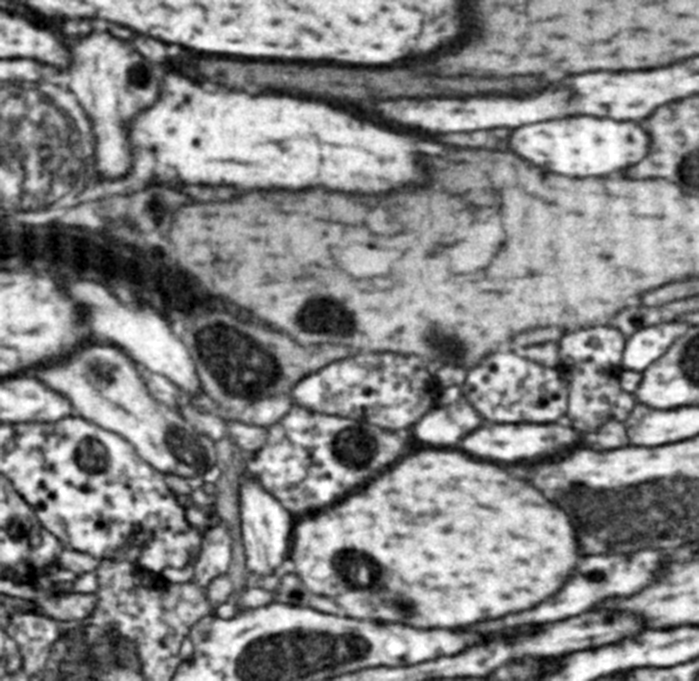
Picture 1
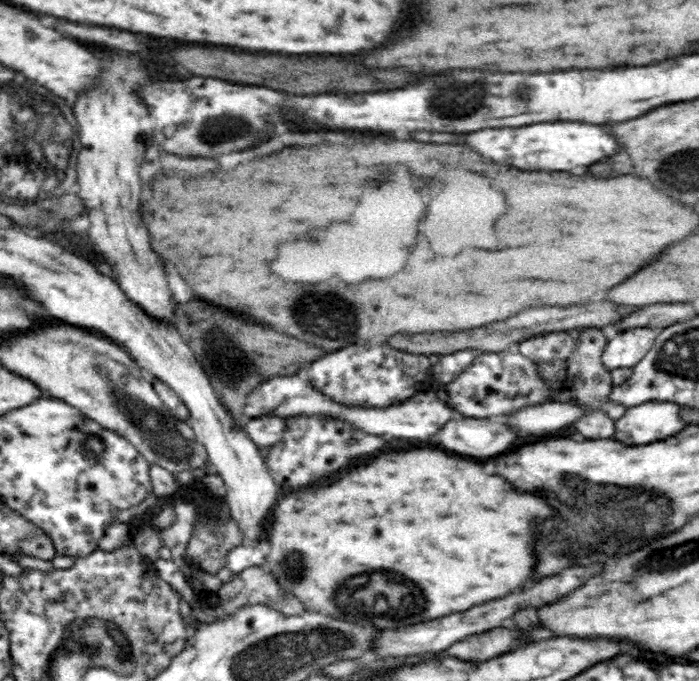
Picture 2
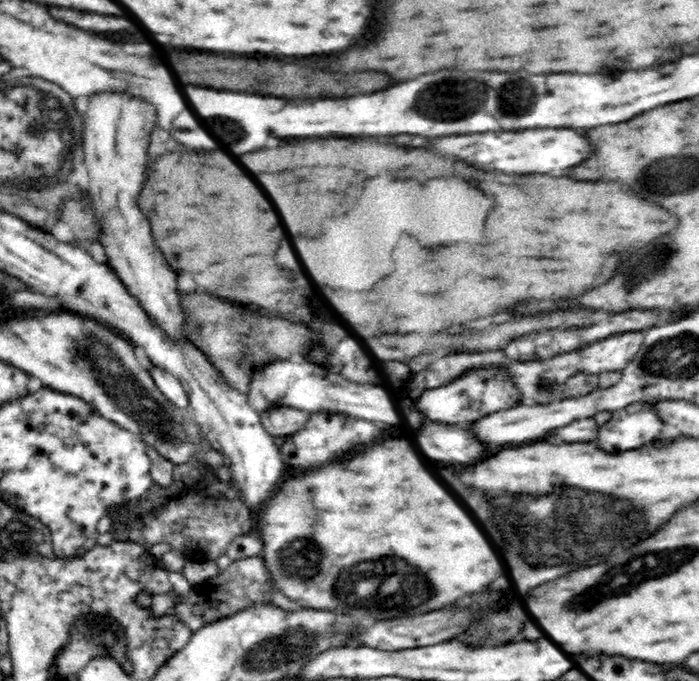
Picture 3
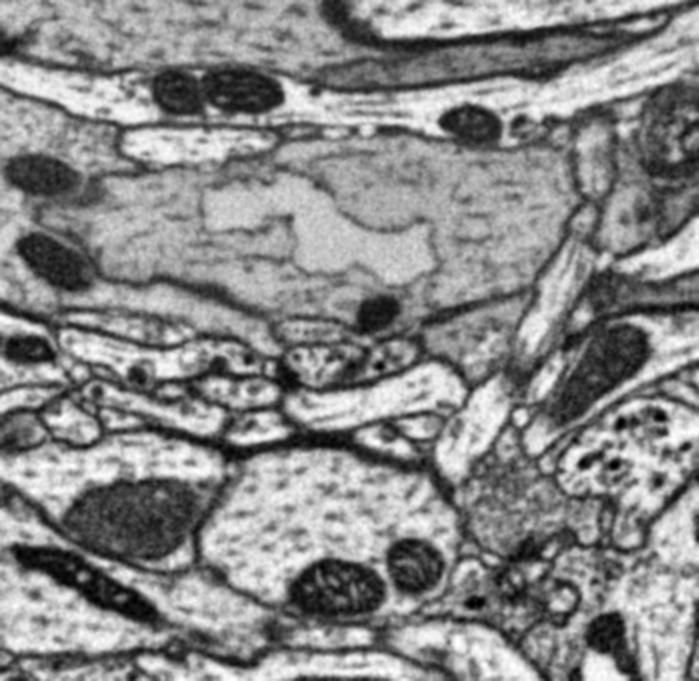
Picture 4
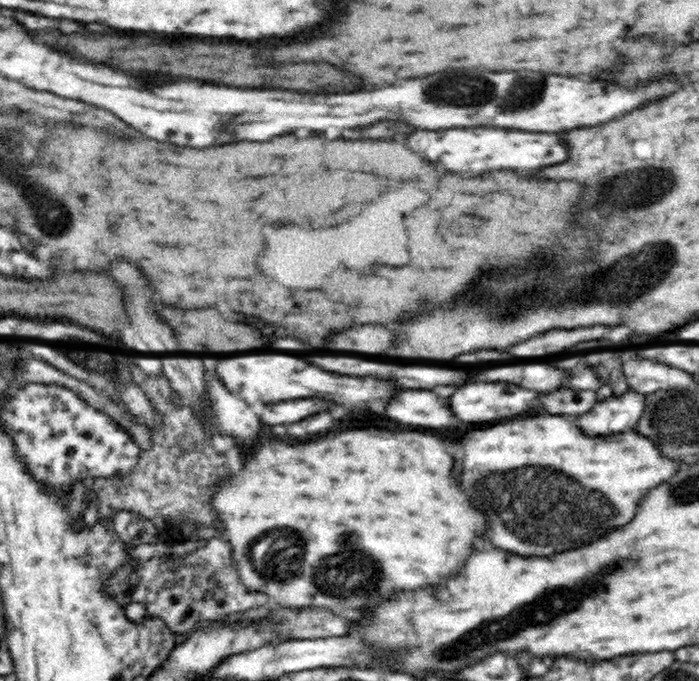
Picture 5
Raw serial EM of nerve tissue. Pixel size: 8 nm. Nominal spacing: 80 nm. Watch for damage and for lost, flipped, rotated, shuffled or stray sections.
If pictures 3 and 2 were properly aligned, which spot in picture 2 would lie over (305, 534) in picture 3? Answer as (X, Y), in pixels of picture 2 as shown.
(295, 541)

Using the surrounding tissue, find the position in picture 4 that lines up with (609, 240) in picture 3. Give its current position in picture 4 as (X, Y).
(84, 236)

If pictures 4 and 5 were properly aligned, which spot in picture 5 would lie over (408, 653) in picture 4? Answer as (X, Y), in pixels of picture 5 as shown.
(290, 644)

